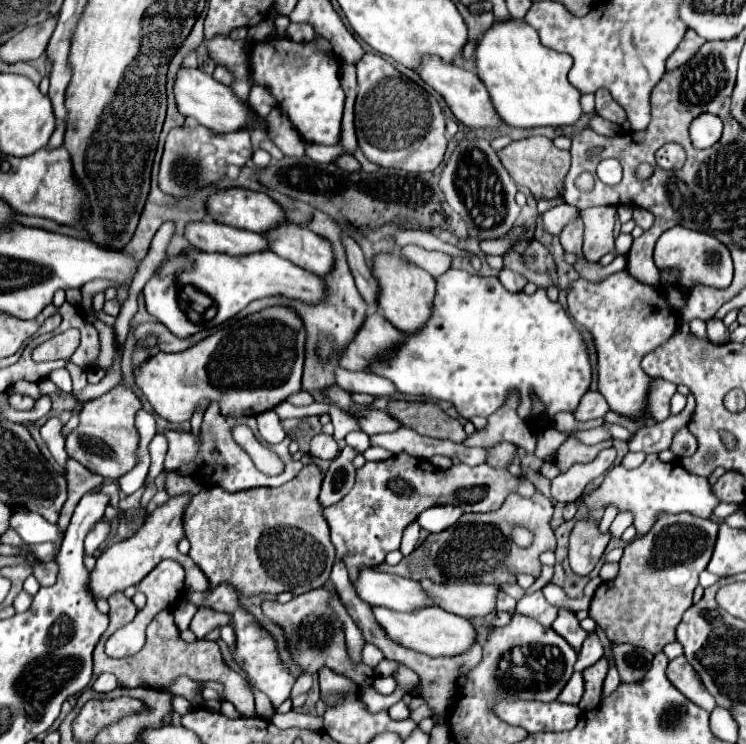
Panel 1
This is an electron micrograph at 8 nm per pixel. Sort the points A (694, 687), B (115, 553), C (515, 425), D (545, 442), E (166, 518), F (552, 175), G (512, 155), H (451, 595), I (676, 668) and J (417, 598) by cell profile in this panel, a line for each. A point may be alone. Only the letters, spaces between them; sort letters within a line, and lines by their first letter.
A I
B E
C
D
F G
H
J

